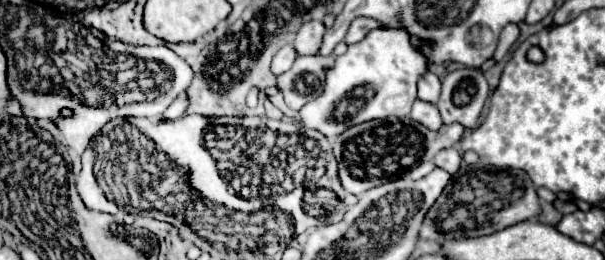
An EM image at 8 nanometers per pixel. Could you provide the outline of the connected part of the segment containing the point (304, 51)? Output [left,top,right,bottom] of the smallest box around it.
[295,21,325,55]

